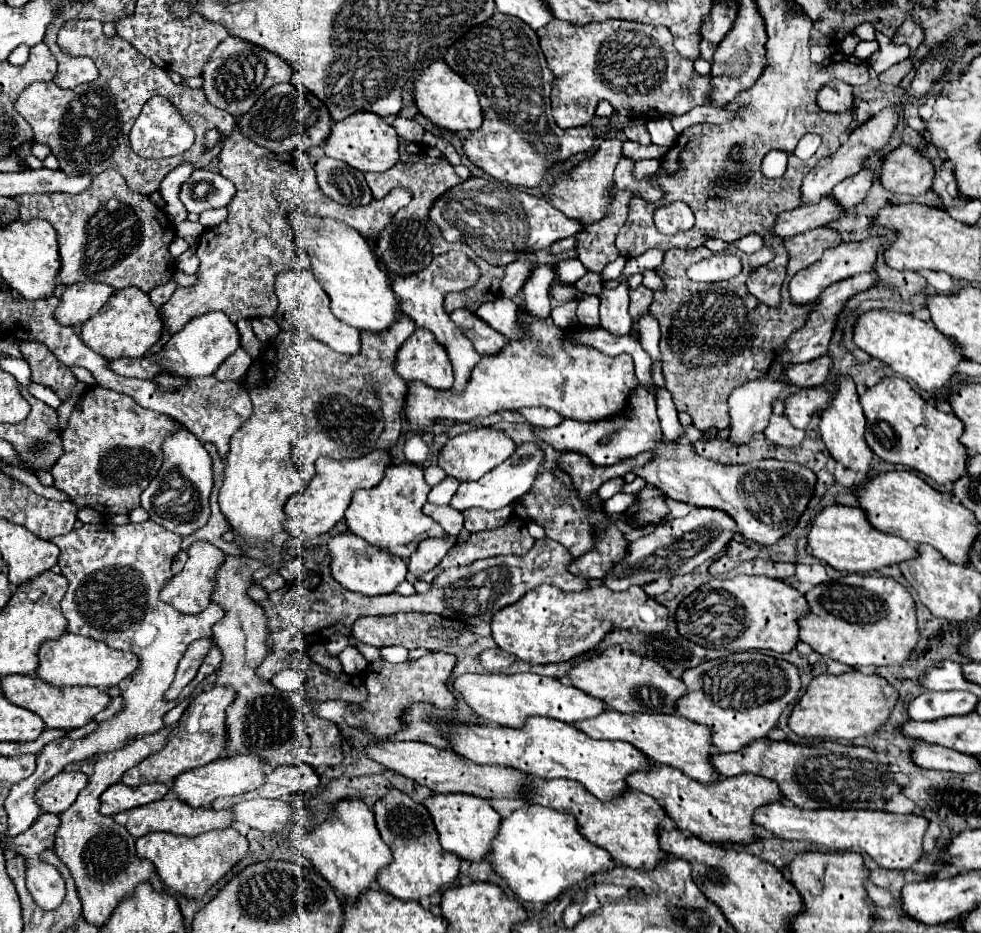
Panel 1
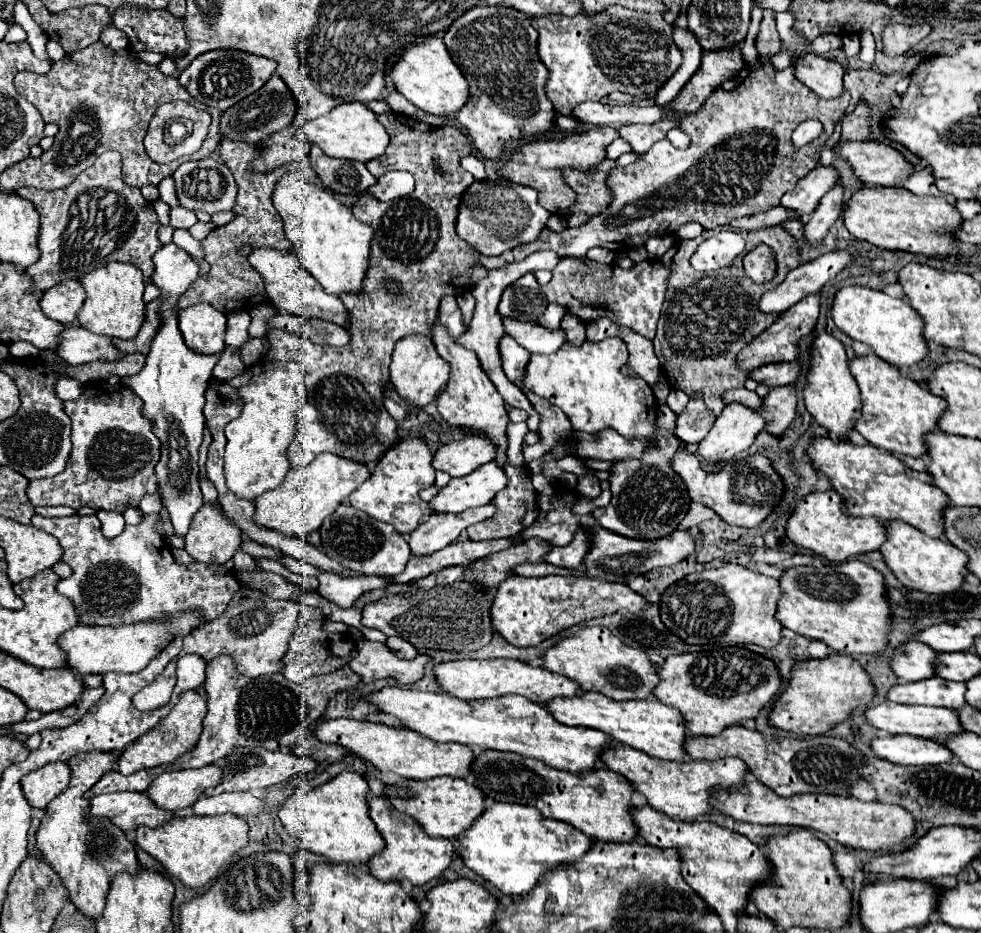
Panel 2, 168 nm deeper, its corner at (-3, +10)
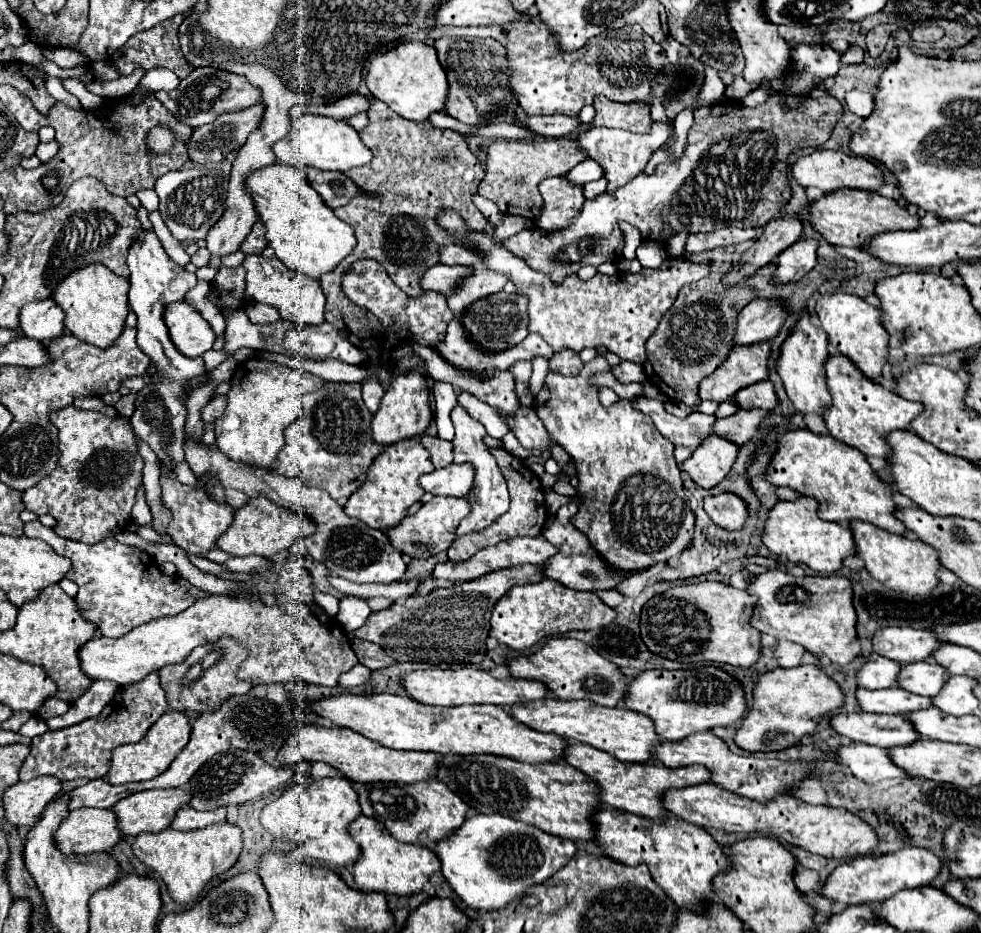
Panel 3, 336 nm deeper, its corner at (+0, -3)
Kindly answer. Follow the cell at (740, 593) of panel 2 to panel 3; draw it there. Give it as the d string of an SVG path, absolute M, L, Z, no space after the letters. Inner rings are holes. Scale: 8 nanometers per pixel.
M702 581L692 585L680 585L668 589L664 595L652 597L640 615L640 635L646 647L672 661L680 663L696 663L696 661L714 661L714 663L730 663L740 667L752 667L760 659L760 637L762 633L750 625L752 611L756 607L756 597L748 591L734 589L720 581Z

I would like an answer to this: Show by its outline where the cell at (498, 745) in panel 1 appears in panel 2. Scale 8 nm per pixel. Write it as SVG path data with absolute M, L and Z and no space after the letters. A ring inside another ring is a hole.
M403 686L381 688L365 696L369 704L383 714L395 716L405 728L427 736L435 742L459 742L465 746L493 748L517 752L527 758L545 762L547 766L573 774L593 770L599 764L599 754L611 744L611 738L593 728L565 726L557 722L545 706L523 696L497 696L491 700L459 700L447 692L419 692Z

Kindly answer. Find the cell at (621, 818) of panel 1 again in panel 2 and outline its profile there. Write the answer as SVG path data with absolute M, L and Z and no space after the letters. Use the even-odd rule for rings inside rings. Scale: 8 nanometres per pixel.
M483 750L477 752L471 764L471 782L495 802L535 806L543 816L567 822L597 840L631 842L637 836L629 814L633 788L623 776L605 768L595 768L587 776L571 776L571 772L559 772L539 760L515 756L513 752Z

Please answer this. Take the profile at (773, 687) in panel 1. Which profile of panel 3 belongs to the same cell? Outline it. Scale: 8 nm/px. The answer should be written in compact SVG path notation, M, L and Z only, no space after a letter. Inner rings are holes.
M704 665L696 669L654 669L644 671L630 681L626 707L648 715L656 723L660 741L682 741L688 735L700 731L712 731L714 727L728 727L742 721L748 713L744 685L720 667Z

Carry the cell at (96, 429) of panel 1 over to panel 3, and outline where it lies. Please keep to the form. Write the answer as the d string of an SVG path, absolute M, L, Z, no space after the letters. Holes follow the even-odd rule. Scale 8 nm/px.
M70 405L52 413L50 421L58 427L60 469L26 491L24 507L36 515L52 515L58 521L54 531L60 537L90 545L126 531L144 477L144 459L138 451L130 419L82 411Z

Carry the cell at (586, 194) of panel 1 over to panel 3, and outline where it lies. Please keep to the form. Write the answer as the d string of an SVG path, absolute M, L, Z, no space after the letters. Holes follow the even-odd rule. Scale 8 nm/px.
M530 139L530 141L494 141L488 147L486 175L478 185L478 193L494 201L500 211L516 213L526 219L536 219L542 213L544 199L538 191L542 177L566 175L574 165L586 159L586 151L576 139Z

